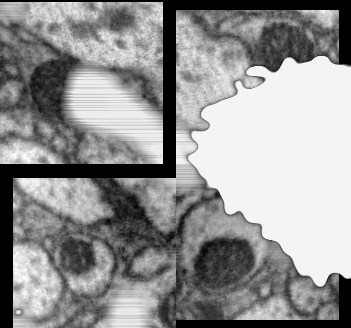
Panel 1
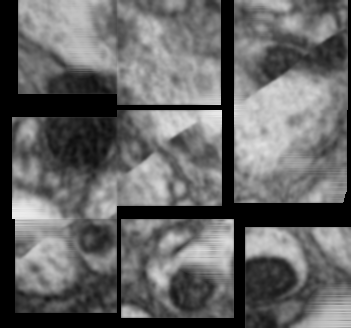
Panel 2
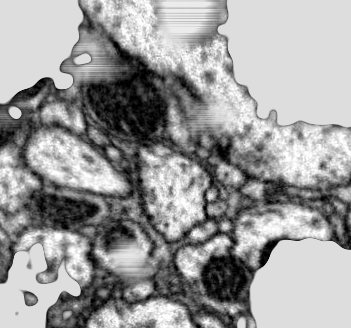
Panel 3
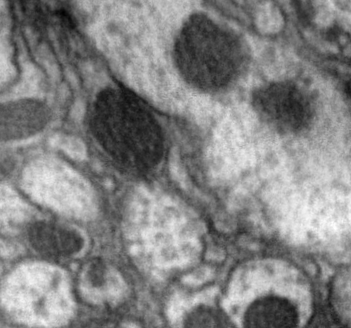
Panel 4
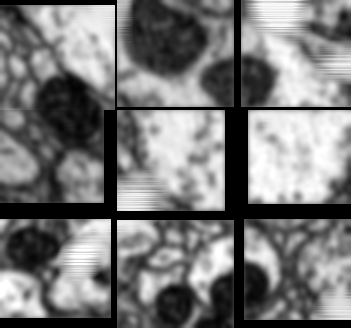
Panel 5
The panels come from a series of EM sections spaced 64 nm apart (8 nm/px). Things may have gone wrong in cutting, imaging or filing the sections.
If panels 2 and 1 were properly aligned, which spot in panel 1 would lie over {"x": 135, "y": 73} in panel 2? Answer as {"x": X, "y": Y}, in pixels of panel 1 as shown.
{"x": 154, "y": 58}

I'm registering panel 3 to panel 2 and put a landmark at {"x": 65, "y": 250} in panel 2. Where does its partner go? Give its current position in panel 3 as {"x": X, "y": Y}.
{"x": 87, "y": 249}

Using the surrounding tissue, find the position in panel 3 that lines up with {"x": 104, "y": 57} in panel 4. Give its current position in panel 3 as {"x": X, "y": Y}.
{"x": 98, "y": 19}

